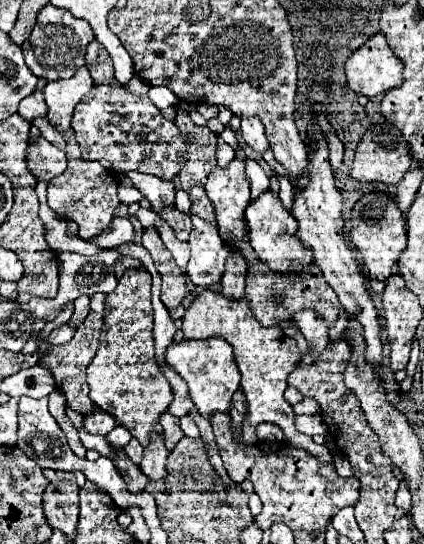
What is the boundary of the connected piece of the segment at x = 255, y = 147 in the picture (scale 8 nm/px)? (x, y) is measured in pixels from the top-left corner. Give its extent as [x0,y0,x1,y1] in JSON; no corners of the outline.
[241,118,269,154]

